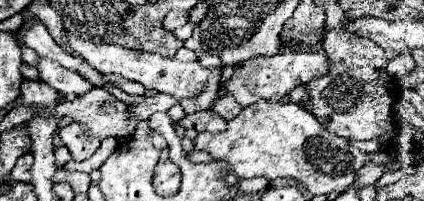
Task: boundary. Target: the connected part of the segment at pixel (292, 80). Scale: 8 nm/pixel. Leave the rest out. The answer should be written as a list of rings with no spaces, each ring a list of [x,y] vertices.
[[[285,51],[277,53],[273,57],[253,57],[249,61],[243,61],[235,65],[233,77],[221,79],[221,89],[225,95],[231,95],[239,105],[247,107],[259,99],[265,101],[281,101],[285,93],[295,89],[297,85],[305,85],[315,77],[321,77],[327,73],[327,57],[321,53],[305,53],[305,51]]]

